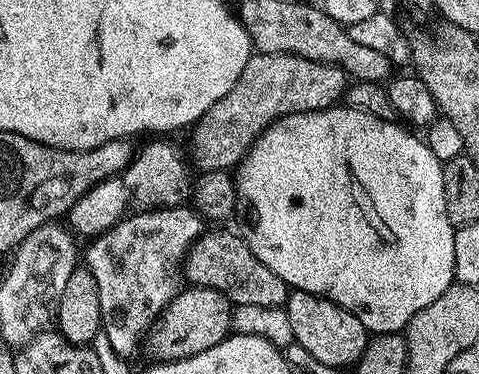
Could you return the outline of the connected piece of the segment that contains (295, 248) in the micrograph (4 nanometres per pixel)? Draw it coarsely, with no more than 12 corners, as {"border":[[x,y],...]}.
{"border":[[346,107],[233,181],[292,290],[406,330],[455,281],[443,165]]}

